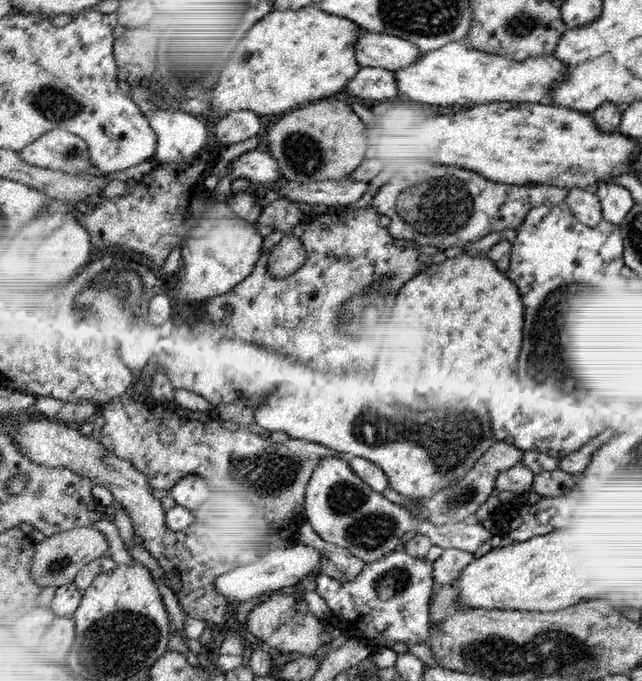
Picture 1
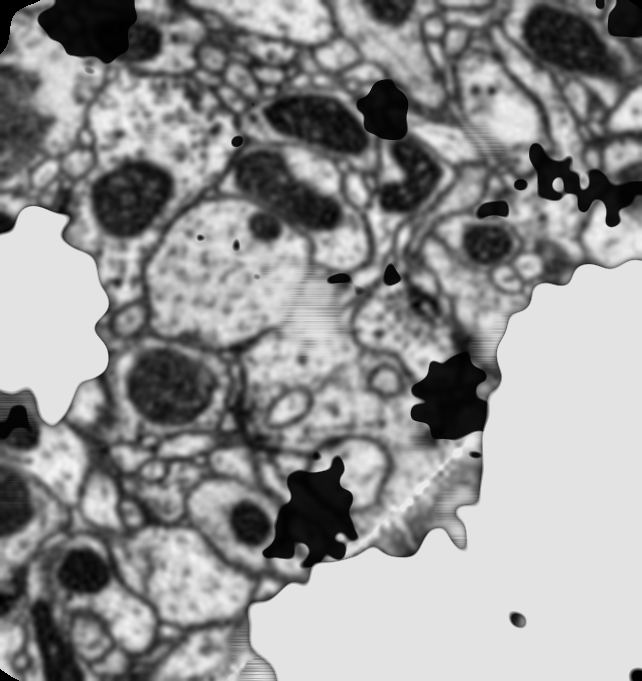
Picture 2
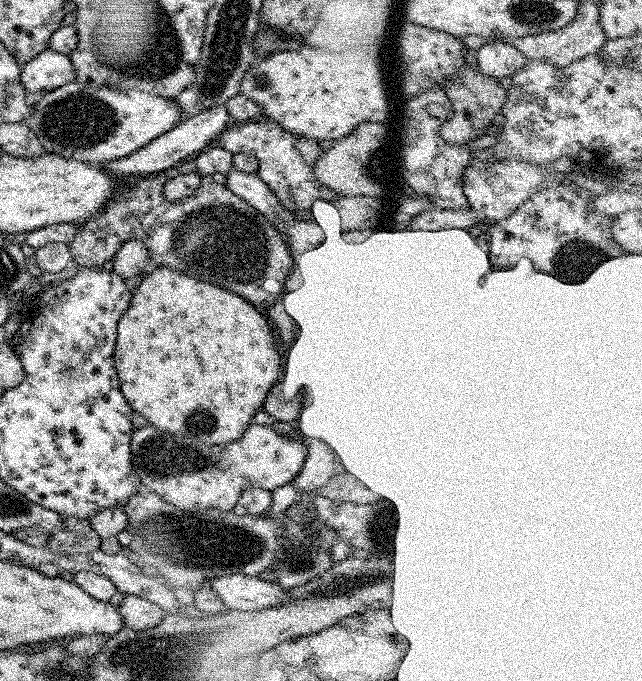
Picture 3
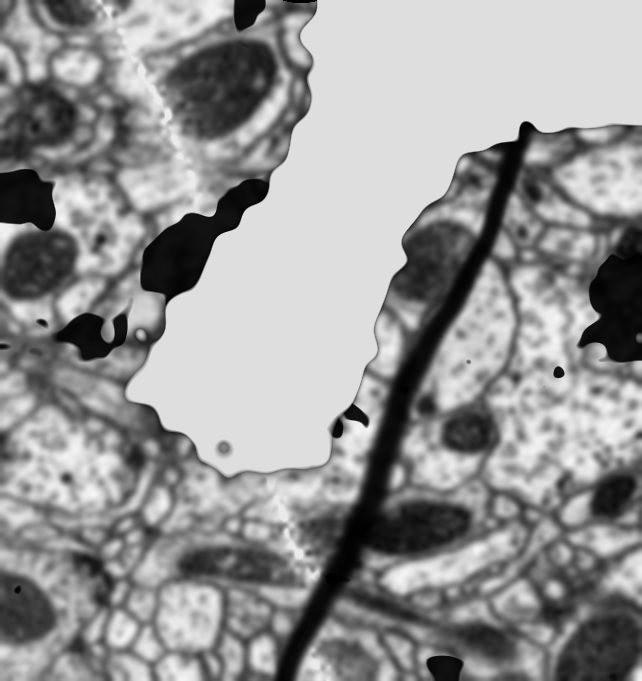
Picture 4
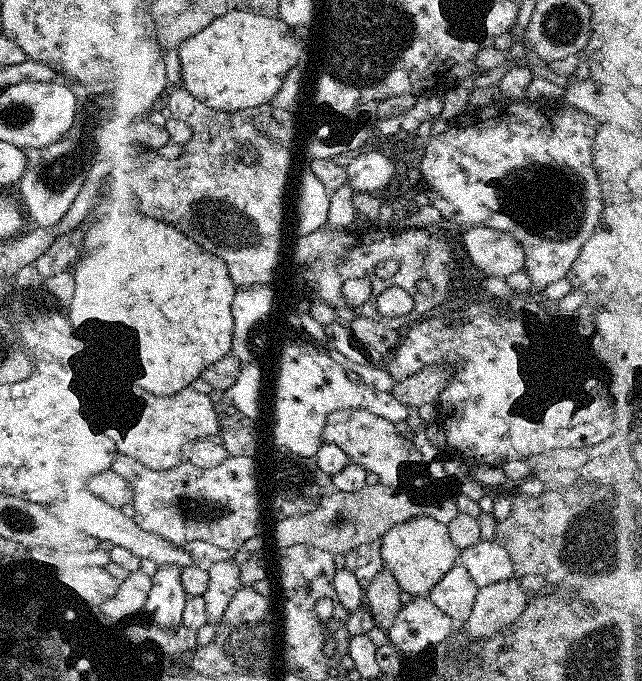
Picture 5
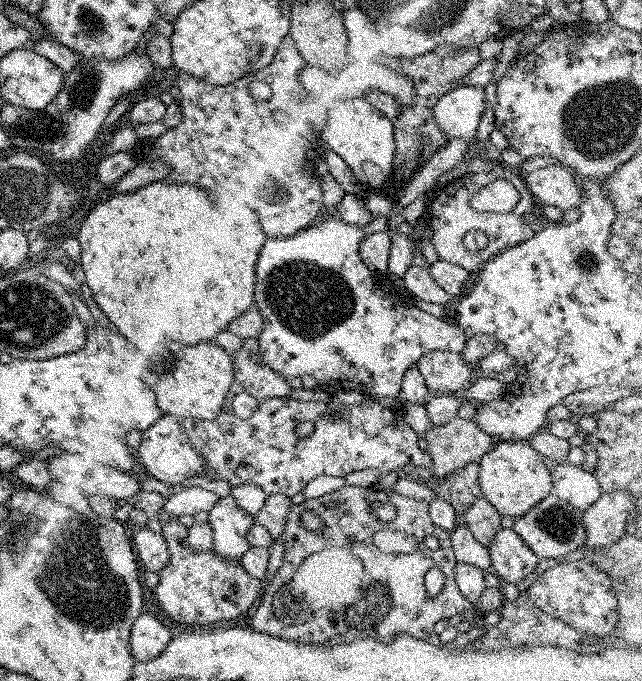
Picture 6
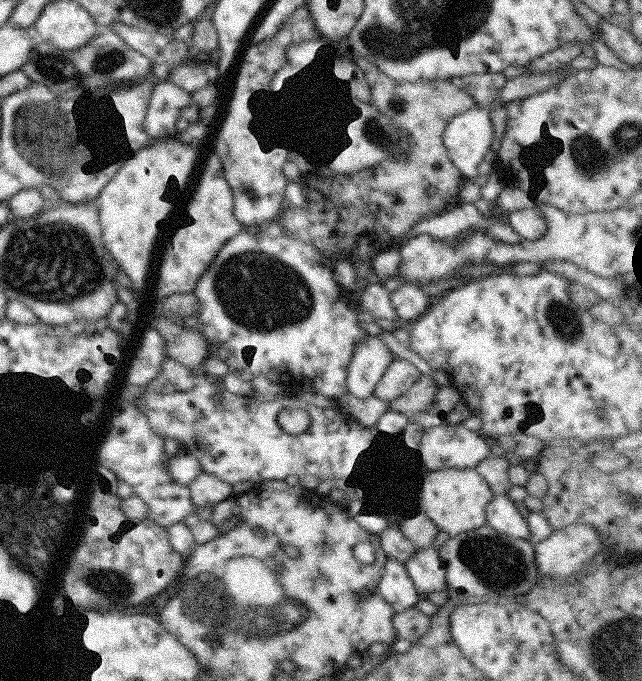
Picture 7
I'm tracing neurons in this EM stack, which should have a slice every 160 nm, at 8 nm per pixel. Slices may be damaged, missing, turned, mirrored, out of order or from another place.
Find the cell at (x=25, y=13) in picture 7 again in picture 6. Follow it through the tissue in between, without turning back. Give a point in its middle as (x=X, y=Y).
(x=2, y=37)

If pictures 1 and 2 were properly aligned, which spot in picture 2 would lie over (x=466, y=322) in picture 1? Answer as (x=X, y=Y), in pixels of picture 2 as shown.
(x=207, y=270)

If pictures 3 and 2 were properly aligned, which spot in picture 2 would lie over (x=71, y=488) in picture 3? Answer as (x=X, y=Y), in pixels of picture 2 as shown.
(x=201, y=107)

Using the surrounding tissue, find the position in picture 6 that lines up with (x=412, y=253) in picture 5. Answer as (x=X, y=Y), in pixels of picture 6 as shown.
(x=493, y=192)

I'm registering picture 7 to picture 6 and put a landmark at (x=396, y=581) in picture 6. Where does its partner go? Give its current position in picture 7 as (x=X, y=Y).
(x=317, y=592)

